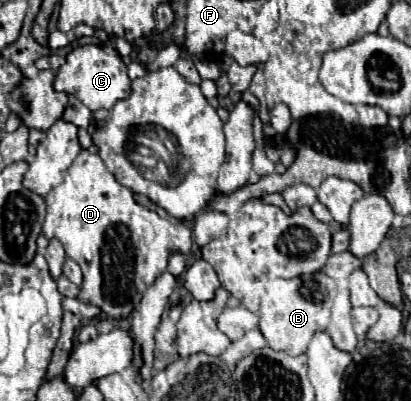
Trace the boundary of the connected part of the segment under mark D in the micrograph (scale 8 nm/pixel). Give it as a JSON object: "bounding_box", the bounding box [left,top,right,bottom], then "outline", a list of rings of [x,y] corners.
{"bounding_box":[42,149,192,319],"outline":[[[82,149],[74,163],[66,169],[64,181],[46,195],[46,211],[48,213],[42,229],[44,235],[48,239],[60,239],[66,255],[82,267],[84,281],[80,285],[78,299],[100,307],[112,319],[126,319],[138,307],[146,287],[152,285],[154,279],[166,269],[168,255],[172,251],[190,253],[192,231],[186,225],[172,223],[150,211],[148,207],[140,205],[134,199],[134,193],[128,187],[120,185],[106,169],[100,155],[90,153],[86,149]]]}

